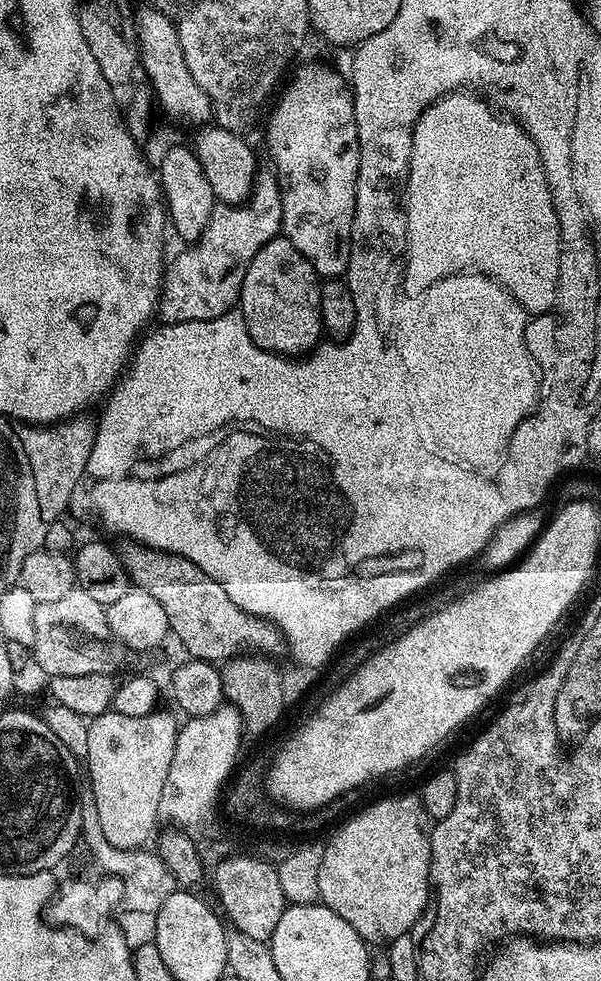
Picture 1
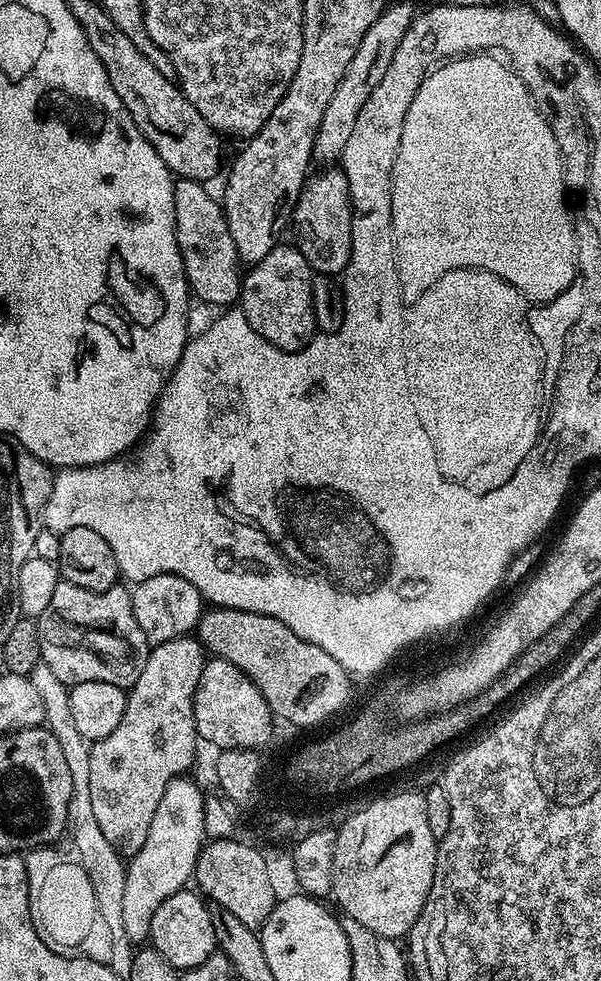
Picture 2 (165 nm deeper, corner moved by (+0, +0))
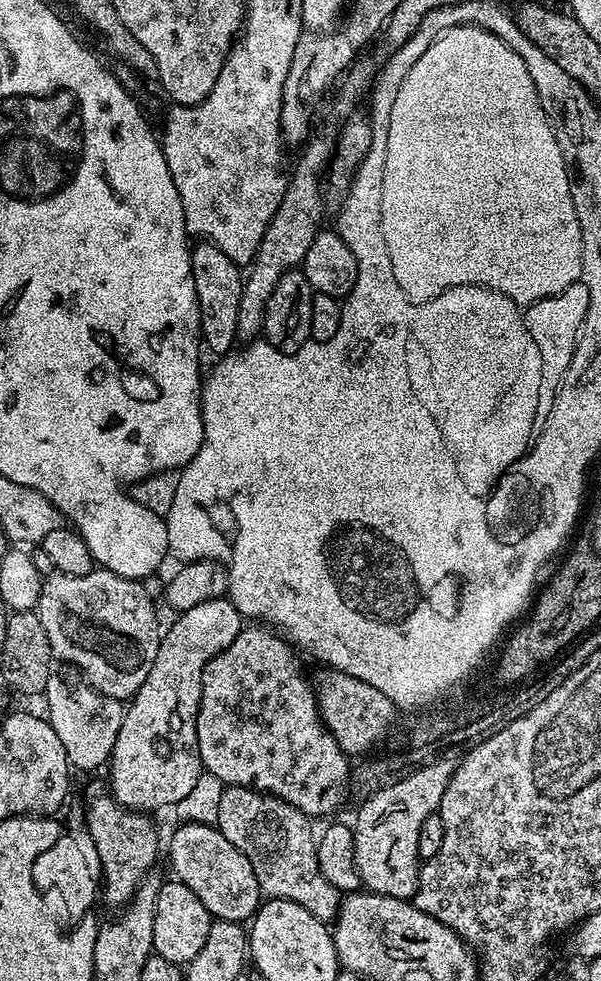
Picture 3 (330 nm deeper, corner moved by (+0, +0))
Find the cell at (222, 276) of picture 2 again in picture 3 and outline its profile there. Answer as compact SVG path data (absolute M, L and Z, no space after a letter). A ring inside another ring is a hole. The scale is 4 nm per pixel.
M200 242L191 249L192 277L194 278L194 290L198 298L198 310L200 311L200 334L202 344L216 356L227 355L232 343L238 340L236 327L238 326L238 302L242 302L242 290L244 289L244 276L241 265L235 264L218 246L210 242Z

